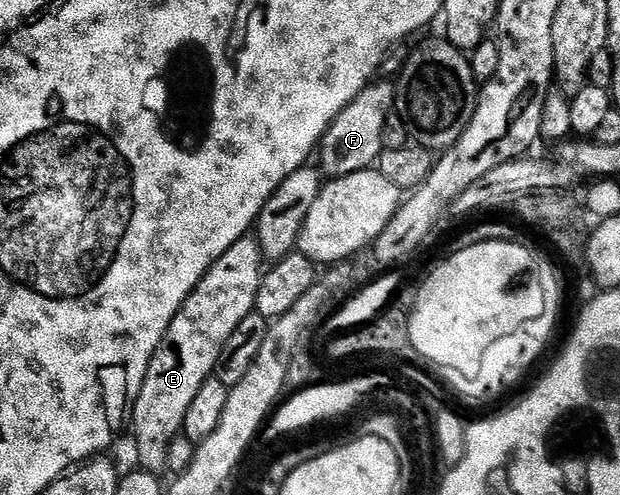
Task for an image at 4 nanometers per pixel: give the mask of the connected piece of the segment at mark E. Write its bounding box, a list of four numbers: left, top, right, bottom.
[131,236,263,472]

